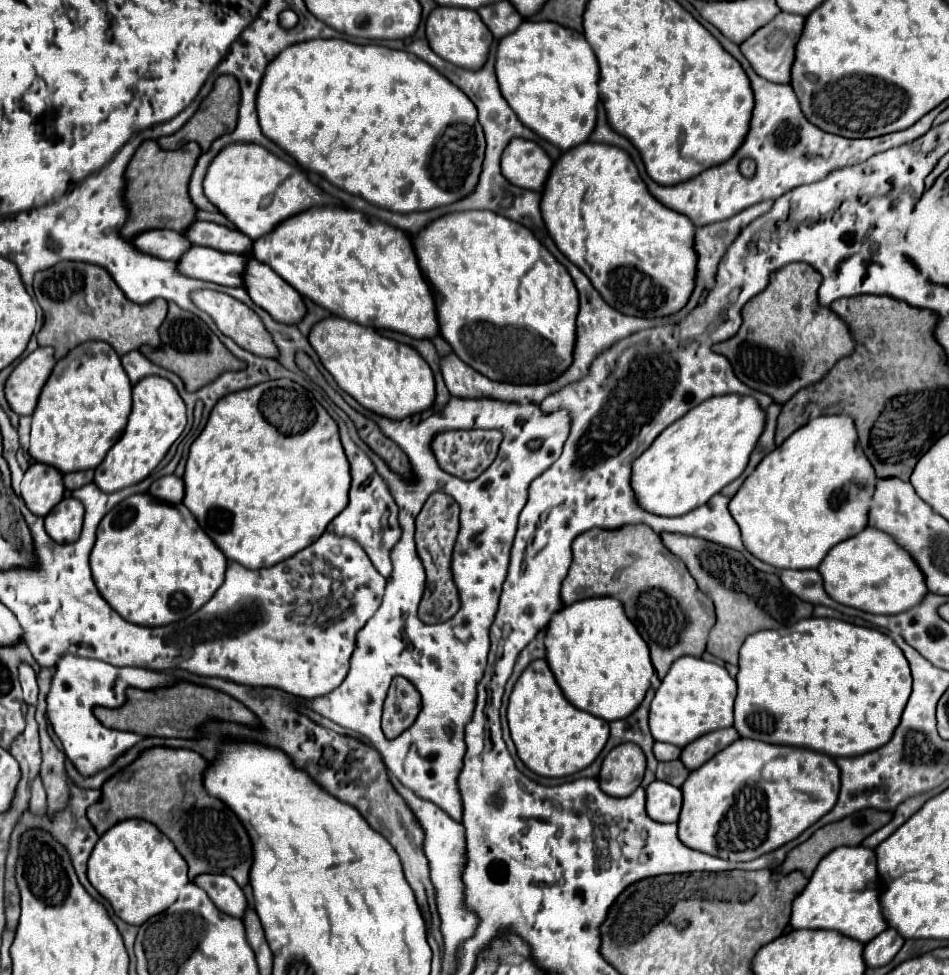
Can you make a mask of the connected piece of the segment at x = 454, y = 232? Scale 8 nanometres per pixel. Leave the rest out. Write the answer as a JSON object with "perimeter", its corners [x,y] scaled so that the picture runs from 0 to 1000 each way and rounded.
{"perimeter":[[[490,215],[456,226],[444,240],[433,242],[433,248],[456,297],[463,341],[490,373],[517,390],[538,394],[579,392],[602,375],[610,302],[595,273],[570,252],[560,236],[515,215]]]}

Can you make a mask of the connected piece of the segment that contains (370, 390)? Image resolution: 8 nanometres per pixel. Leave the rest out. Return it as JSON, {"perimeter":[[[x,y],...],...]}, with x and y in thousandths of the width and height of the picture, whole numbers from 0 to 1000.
{"perimeter":[[[347,324],[334,330],[326,341],[326,353],[338,373],[351,384],[357,398],[370,404],[380,416],[401,427],[423,431],[454,418],[458,392],[452,373],[429,353],[401,345],[395,336]]]}

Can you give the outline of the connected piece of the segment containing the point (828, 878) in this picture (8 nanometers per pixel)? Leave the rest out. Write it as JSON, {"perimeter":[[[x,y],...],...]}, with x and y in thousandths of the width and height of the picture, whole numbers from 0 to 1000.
{"perimeter":[[[886,868],[874,874],[861,888],[850,911],[838,921],[834,935],[834,950],[882,954],[909,968],[935,954],[935,946],[926,927],[928,903],[924,894],[922,872],[911,868]]]}

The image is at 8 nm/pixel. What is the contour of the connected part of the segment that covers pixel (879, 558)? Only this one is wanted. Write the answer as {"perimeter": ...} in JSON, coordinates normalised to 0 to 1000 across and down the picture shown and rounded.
{"perimeter":[[[911,542],[874,564],[861,587],[867,593],[869,607],[880,617],[918,630],[949,630],[966,622],[977,609],[975,593],[966,583],[964,574],[954,568],[937,548],[930,548],[924,542]]]}

